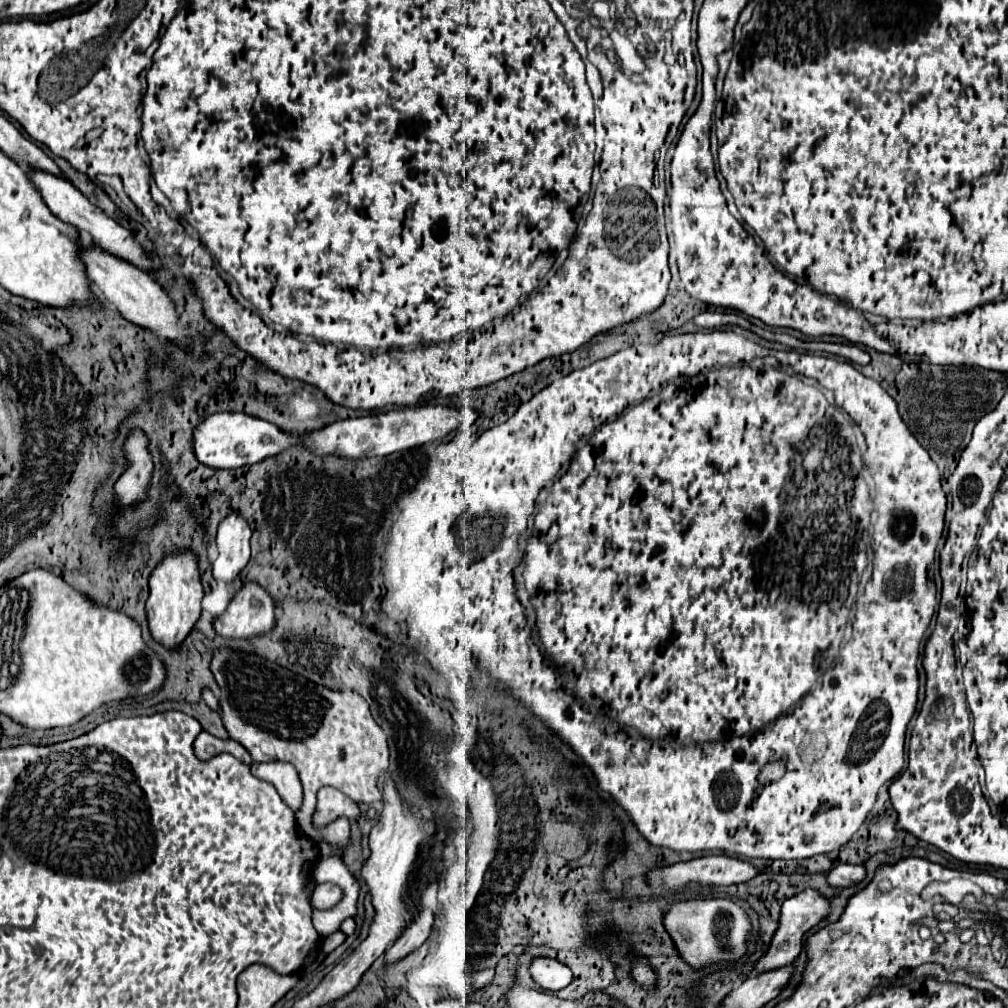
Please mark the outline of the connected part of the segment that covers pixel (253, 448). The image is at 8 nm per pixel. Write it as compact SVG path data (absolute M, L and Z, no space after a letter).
M243 412L211 414L203 422L199 422L199 426L193 430L193 452L197 460L215 470L257 464L269 456L283 452L293 442L295 438L291 438L291 434L281 432L277 426Z

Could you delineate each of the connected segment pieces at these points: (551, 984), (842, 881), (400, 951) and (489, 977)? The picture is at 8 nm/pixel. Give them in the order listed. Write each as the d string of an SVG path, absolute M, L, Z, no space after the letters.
M535 958L529 966L529 972L535 984L547 992L559 992L573 980L571 970L565 964L551 958Z
M839 864L837 868L833 868L827 876L829 884L831 886L853 886L853 884L859 884L863 882L867 876L867 870L865 866L853 866L853 864Z
M421 908L419 916L415 918L415 922L411 922L407 926L407 930L403 930L401 938L385 952L383 956L383 964L395 964L399 962L401 958L405 958L407 954L415 952L431 934L431 926L433 926L433 912L429 908Z
M483 970L483 972L475 974L475 976L473 976L473 982L471 982L471 992L489 986L489 984L493 982L493 974L495 974L495 970Z

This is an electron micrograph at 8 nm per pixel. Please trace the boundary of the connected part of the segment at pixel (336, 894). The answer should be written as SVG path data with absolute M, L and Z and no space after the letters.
M319 884L313 891L313 908L329 910L339 904L343 891L335 884Z

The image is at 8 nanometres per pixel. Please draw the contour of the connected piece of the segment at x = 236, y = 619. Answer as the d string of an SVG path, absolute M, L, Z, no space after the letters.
M247 582L215 620L215 630L223 638L249 638L275 626L275 602L257 582Z

